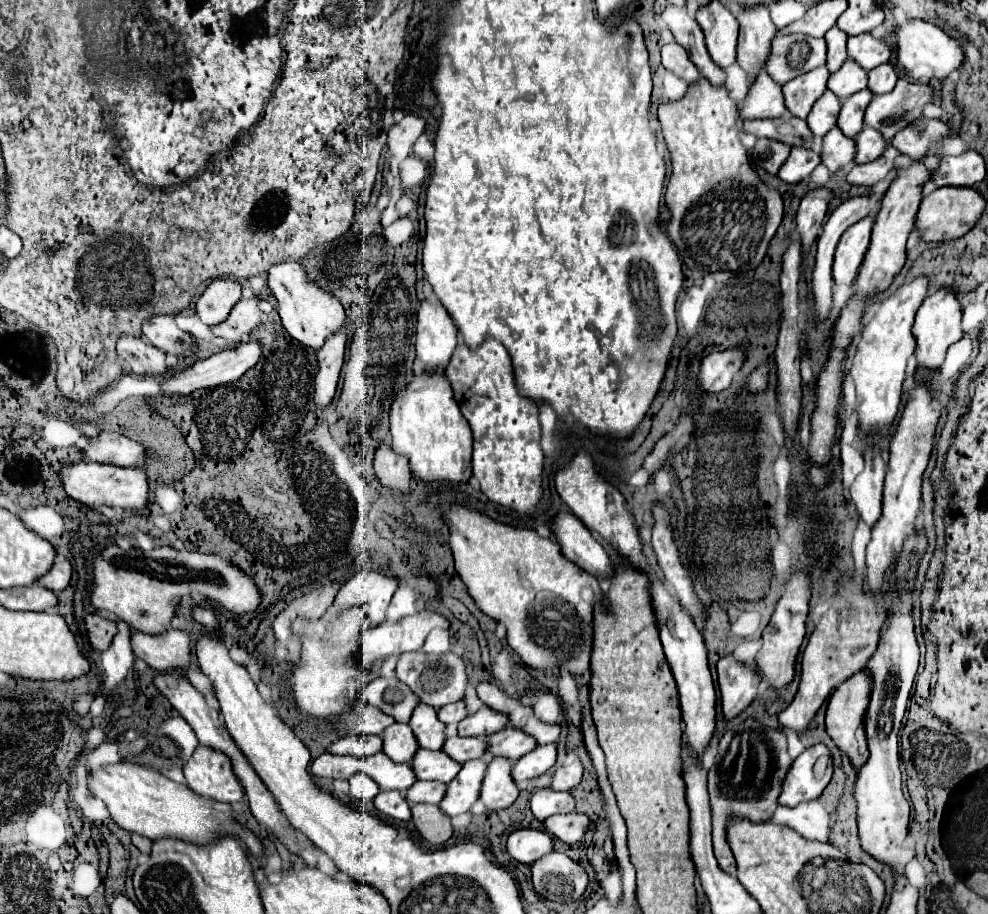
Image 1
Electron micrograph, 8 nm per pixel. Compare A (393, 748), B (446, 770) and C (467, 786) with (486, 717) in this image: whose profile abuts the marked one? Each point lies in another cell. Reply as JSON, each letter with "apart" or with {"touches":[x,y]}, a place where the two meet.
{"A":"apart","B":"apart","C":"apart"}

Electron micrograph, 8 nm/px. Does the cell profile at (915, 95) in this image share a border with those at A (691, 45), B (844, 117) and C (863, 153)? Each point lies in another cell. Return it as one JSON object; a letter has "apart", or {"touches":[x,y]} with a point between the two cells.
{"A":"apart","B":{"touches":[864,112]},"C":{"touches":[877,131]}}

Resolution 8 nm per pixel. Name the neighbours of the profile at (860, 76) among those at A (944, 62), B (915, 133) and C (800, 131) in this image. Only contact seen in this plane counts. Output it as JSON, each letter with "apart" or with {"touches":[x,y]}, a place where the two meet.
{"A":"apart","B":"apart","C":"apart"}

